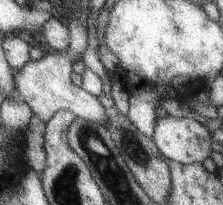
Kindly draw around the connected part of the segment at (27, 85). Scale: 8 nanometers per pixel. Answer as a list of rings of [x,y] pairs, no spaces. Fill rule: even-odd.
[[[68,46],[66,50],[55,54],[48,54],[37,61],[28,61],[24,68],[17,70],[16,82],[18,82],[17,96],[26,101],[33,110],[33,114],[40,116],[44,122],[48,122],[58,110],[70,110],[76,117],[91,120],[106,126],[108,120],[107,109],[100,103],[97,96],[88,94],[82,87],[72,84],[72,52],[84,52],[84,46]]]

